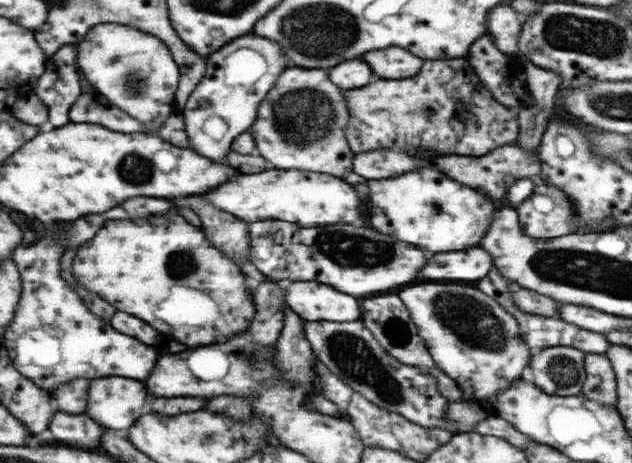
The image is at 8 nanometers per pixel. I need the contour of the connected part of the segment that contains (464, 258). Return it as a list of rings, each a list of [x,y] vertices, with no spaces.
[[[481,248],[461,252],[441,252],[425,264],[425,278],[431,280],[481,280],[491,270],[491,260]]]

